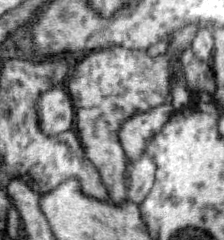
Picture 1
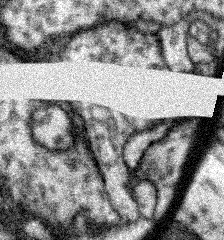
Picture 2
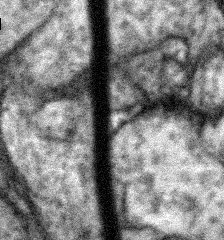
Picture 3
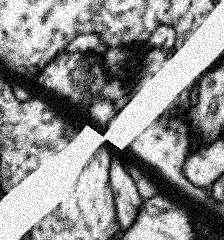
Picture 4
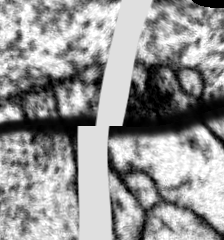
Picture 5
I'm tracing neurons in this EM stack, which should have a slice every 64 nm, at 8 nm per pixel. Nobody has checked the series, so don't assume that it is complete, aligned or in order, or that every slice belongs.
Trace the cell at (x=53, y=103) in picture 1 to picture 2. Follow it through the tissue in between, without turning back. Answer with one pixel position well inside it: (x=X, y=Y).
(x=52, y=126)

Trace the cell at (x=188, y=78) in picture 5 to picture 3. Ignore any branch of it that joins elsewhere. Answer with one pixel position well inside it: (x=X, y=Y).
(x=175, y=49)

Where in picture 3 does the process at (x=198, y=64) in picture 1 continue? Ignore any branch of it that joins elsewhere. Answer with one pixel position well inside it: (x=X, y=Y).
(x=175, y=76)

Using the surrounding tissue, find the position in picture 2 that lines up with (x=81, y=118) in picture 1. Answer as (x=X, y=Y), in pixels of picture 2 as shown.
(x=90, y=137)

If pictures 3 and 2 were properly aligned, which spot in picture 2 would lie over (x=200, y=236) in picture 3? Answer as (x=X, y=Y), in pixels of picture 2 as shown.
(x=192, y=225)

